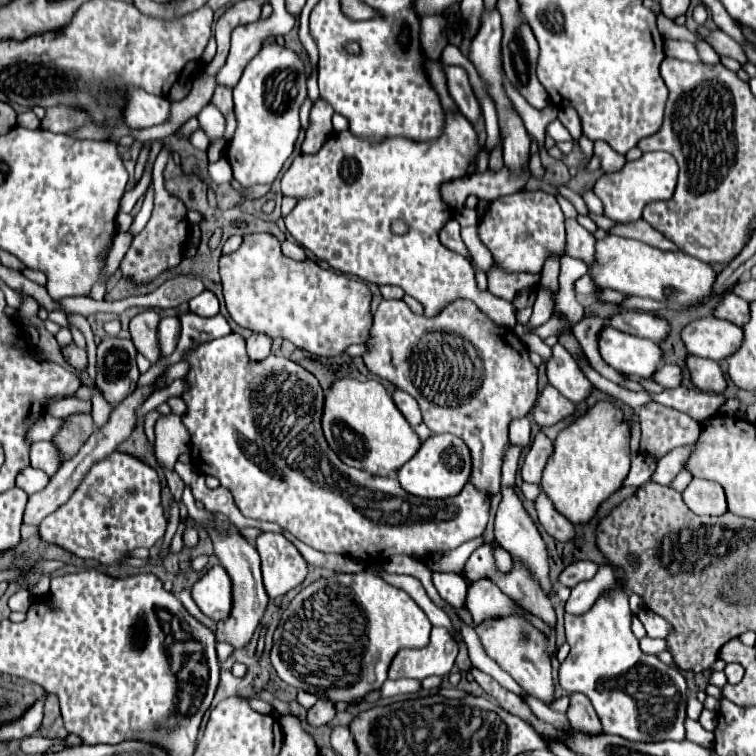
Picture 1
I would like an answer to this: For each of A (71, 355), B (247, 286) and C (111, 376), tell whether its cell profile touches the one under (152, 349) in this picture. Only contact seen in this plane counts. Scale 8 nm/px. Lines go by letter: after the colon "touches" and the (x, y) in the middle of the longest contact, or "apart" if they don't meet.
A: apart
B: apart
C: touches (134, 345)

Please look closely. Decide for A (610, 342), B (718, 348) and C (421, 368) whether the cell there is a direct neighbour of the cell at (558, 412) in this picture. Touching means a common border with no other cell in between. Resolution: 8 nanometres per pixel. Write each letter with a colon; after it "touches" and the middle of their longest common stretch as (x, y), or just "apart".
A: apart
B: apart
C: touches (534, 404)

